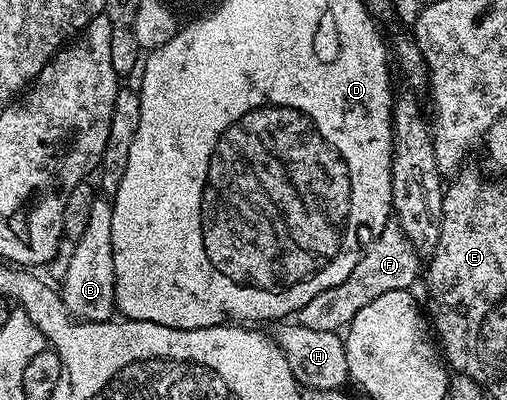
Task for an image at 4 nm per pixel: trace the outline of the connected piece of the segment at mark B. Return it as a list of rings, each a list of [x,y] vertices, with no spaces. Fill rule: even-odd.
[[[96,196],[93,211],[89,214],[89,227],[85,227],[81,239],[71,246],[71,258],[67,261],[67,270],[63,273],[61,296],[68,313],[76,321],[110,321],[116,316],[115,308],[115,272],[113,271],[113,211],[112,202],[106,196]]]

